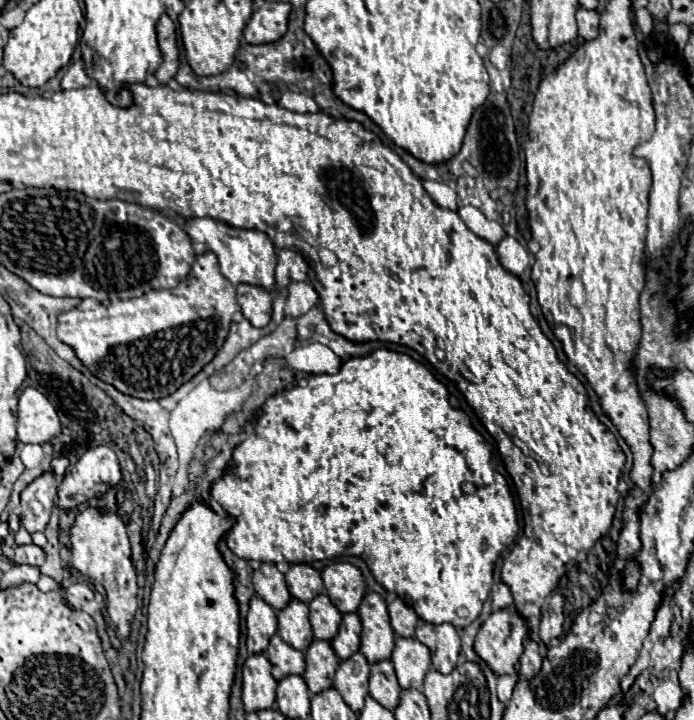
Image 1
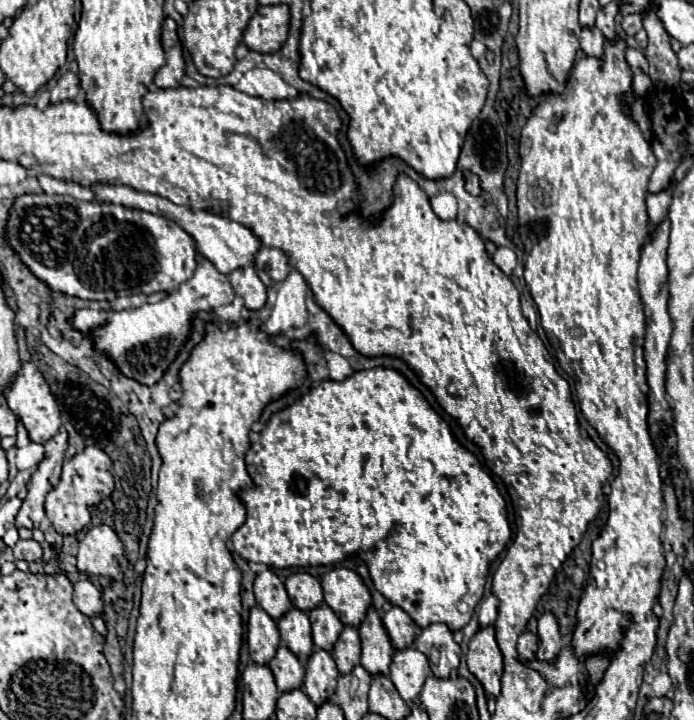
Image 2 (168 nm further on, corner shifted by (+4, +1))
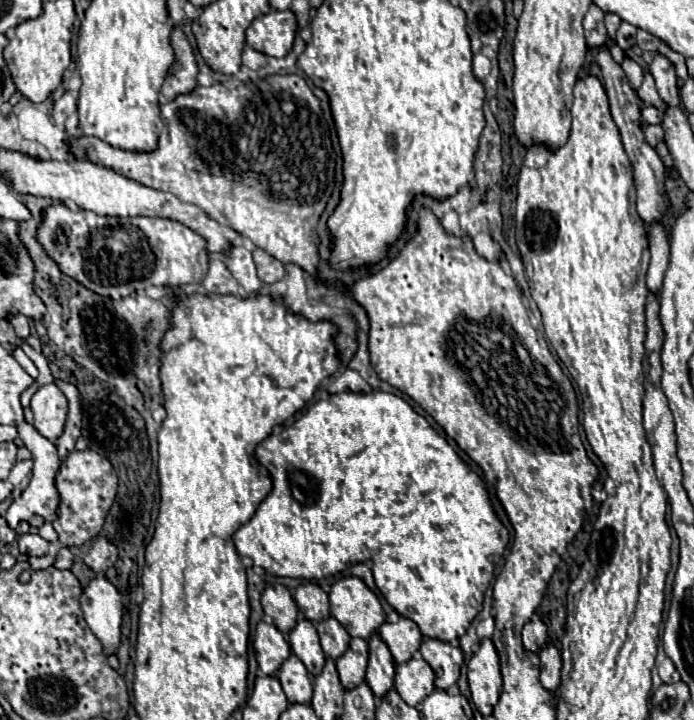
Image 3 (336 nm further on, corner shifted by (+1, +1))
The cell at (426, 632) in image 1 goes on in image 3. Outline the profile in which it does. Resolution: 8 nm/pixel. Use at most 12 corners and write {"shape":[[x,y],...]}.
{"shape":[[439,638],[419,648],[435,672],[435,686],[447,690],[460,676],[464,655]]}

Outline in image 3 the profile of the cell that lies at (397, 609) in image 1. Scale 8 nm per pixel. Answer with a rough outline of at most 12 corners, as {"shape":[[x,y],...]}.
{"shape":[[413,620],[381,624],[397,664],[415,656],[423,634]]}

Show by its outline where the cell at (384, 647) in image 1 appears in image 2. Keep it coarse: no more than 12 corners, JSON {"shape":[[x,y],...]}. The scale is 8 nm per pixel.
{"shape":[[372,608],[360,626],[362,666],[388,676],[394,648]]}

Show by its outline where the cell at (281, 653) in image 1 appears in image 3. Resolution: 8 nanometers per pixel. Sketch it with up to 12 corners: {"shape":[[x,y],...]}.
{"shape":[[291,654],[277,678],[291,704],[307,704],[313,684]]}

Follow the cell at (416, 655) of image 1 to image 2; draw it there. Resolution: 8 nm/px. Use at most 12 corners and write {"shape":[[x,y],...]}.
{"shape":[[416,648],[398,650],[390,678],[412,702],[430,676],[428,658]]}

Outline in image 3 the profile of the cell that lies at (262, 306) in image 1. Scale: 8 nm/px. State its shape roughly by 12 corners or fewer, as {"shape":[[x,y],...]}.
{"shape":[[233,246],[225,264],[247,294],[257,294],[261,280],[251,252]]}

